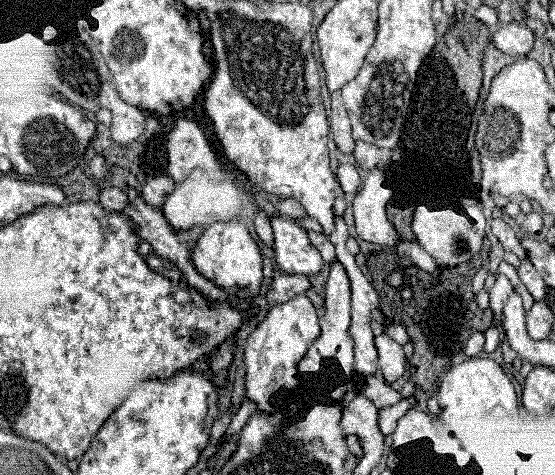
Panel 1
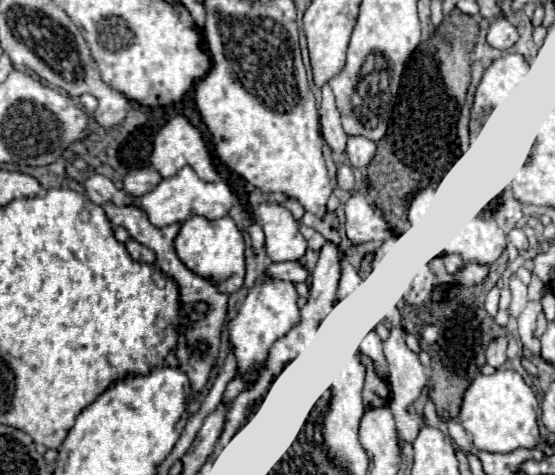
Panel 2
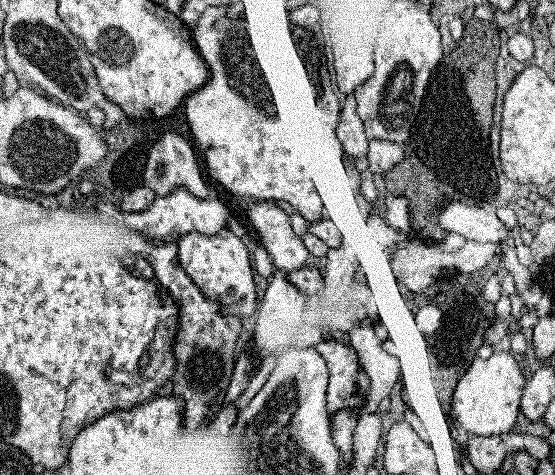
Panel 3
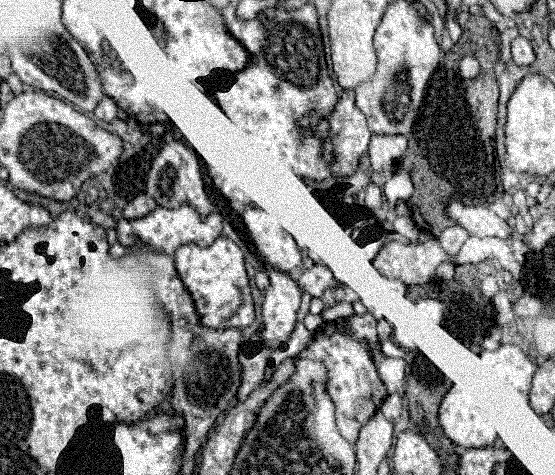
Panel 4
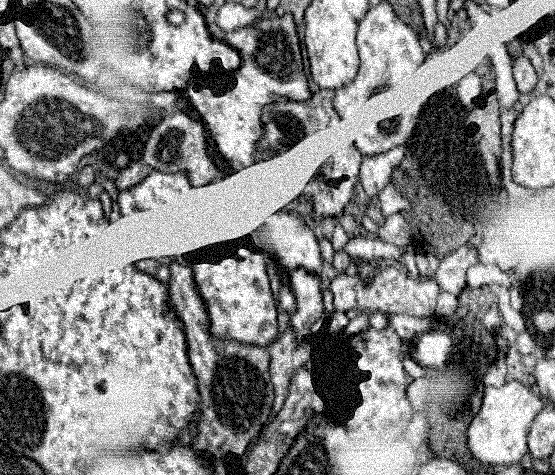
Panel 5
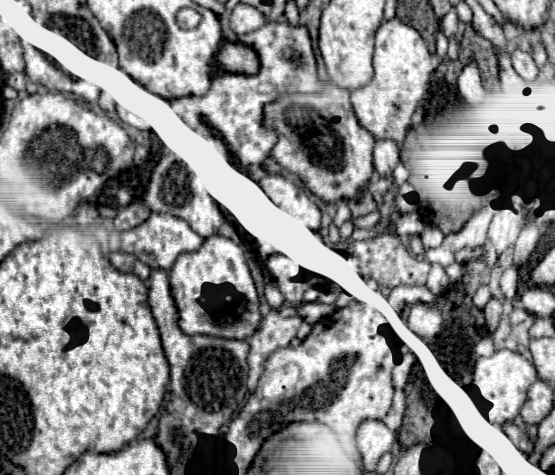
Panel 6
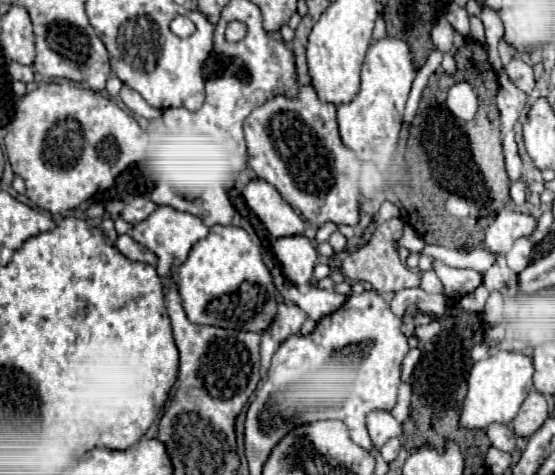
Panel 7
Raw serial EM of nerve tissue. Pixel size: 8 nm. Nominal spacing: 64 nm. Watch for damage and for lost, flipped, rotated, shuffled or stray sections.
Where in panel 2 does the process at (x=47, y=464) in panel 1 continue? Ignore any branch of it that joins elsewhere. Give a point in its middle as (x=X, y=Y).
(x=2, y=470)

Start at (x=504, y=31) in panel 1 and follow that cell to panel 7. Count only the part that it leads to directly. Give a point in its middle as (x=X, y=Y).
(x=521, y=74)

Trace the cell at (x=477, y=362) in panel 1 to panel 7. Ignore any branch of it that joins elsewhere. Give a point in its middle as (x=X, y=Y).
(x=497, y=385)

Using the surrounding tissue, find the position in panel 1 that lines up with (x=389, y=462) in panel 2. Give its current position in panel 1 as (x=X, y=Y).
(x=373, y=451)

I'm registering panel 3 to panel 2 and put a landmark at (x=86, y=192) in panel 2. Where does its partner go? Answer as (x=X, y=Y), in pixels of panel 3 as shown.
(x=90, y=211)

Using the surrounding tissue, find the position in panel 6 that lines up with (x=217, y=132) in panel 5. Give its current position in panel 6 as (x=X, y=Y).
(x=240, y=143)

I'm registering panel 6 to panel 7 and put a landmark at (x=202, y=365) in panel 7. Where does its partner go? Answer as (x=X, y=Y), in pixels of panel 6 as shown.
(x=190, y=378)

